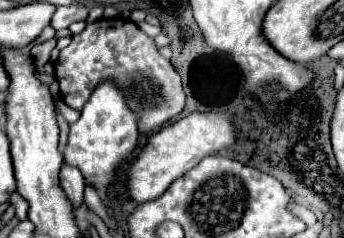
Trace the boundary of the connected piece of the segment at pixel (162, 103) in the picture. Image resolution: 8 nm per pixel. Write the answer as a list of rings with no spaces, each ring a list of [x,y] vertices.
[[[115,17],[99,19],[89,23],[79,35],[73,35],[73,41],[61,49],[61,55],[55,63],[55,75],[61,85],[61,97],[71,107],[81,111],[87,103],[93,89],[109,79],[123,93],[129,109],[137,115],[137,127],[141,135],[153,133],[185,107],[185,93],[179,73],[167,61],[155,41],[145,35],[133,21]]]

